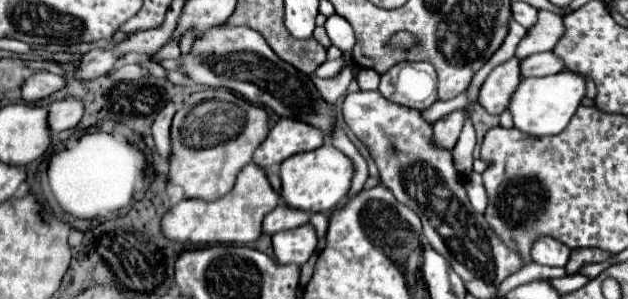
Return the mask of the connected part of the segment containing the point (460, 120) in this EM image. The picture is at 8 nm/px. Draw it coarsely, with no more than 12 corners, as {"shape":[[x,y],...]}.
{"shape":[[463,109],[433,125],[435,143],[453,149],[463,129]]}

